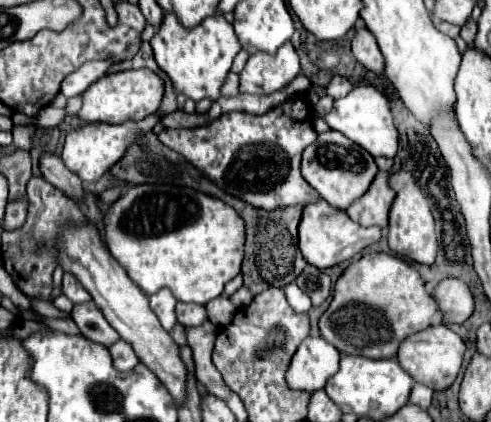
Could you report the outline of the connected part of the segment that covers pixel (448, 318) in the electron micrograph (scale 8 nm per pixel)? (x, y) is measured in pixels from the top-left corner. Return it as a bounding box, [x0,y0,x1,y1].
[433,278,475,324]

